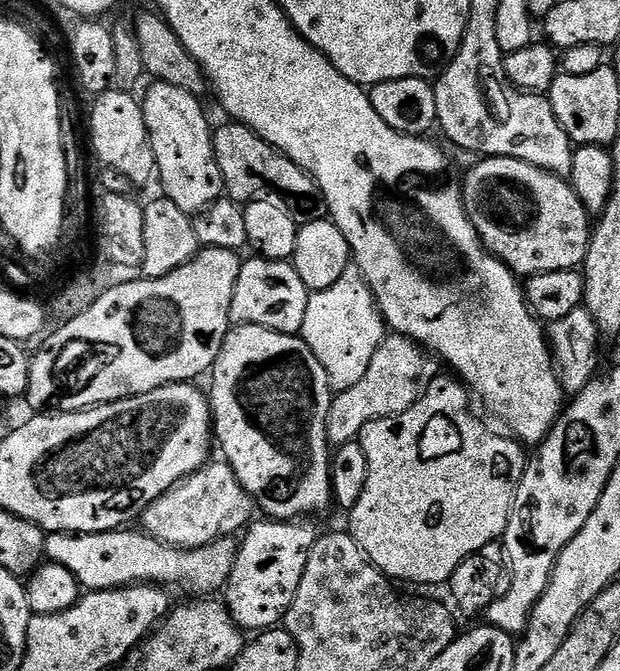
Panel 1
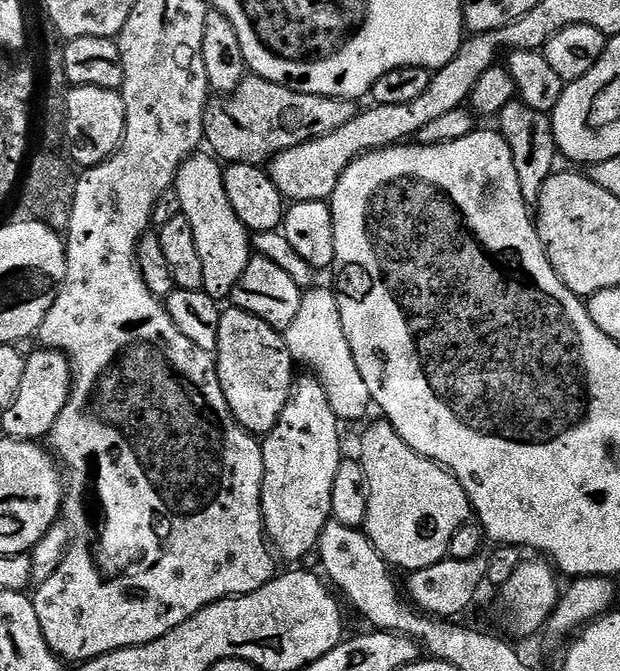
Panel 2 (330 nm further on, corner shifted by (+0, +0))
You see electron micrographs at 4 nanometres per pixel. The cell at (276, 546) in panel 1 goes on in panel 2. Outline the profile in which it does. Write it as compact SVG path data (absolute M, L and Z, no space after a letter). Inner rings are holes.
M304 374L292 386L292 397L286 402L278 422L271 432L262 440L262 462L264 477L262 478L262 494L260 509L264 519L264 535L281 561L304 560L317 551L322 530L332 520L332 495L334 494L334 478L338 474L338 466L342 459L340 453L341 421L337 420L334 410L330 410L330 398L326 398L326 390L316 380L315 375Z

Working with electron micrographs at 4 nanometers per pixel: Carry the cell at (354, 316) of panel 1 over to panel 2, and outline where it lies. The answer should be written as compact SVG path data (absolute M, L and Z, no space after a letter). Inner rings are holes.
M313 286L304 292L302 306L298 306L298 318L283 329L282 335L293 361L297 365L305 364L308 367L305 369L311 370L322 390L326 390L330 410L334 410L337 420L360 420L367 414L368 408L373 407L370 386L366 386L358 371L350 342L346 342L346 330L342 330L342 314L338 310L335 291L331 287L320 287Z

